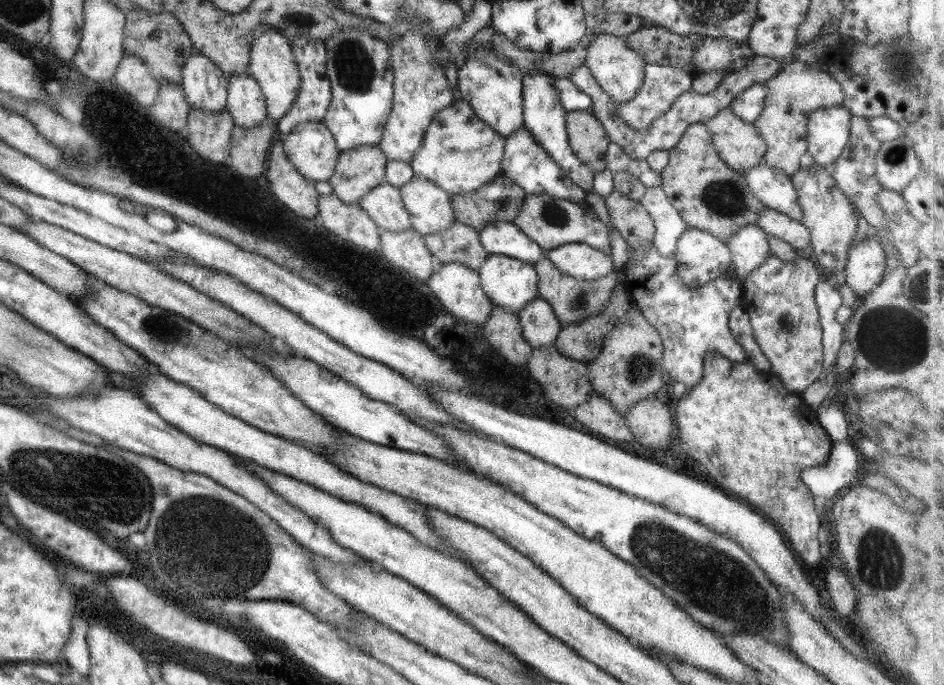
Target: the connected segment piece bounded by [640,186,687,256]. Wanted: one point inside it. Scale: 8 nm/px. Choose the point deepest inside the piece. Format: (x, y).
(669, 226)

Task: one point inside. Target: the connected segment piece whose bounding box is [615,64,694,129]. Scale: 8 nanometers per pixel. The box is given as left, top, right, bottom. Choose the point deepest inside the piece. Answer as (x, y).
(661, 86)

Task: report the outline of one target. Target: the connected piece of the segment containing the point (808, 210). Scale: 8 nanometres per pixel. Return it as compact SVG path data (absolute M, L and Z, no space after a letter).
M810 165L800 168L790 176L796 189L803 217L801 223L808 229L811 237L815 264L822 273L822 280L833 282L836 286L845 282L844 268L847 264L848 250L858 228L858 213L849 198L836 186L830 168Z

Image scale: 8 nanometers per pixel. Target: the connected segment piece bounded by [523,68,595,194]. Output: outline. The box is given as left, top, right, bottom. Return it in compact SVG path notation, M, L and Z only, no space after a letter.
M537 68L523 75L523 127L532 135L532 138L547 152L576 186L584 189L587 194L593 191L595 172L586 166L570 148L567 135L567 112L561 105L557 90L553 88L556 78L539 72Z

